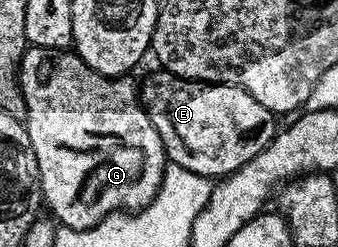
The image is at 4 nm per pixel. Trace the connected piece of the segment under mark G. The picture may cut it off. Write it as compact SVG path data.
M30 46L26 50L25 56L21 59L19 64L19 82L29 110L28 122L30 124L37 123L37 131L36 127L30 130L29 136L31 137L31 149L35 149L35 161L39 165L41 198L48 214L62 227L70 227L76 231L86 231L95 225L99 225L99 221L103 221L108 215L121 212L139 212L153 200L155 193L161 188L161 182L165 176L165 168L167 166L165 146L155 129L155 125L151 125L151 117L147 117L145 108L141 105L138 88L135 83L133 87L131 80L132 78L129 77L113 78L100 75L98 71L91 69L91 65L84 63L76 53L69 49Z

